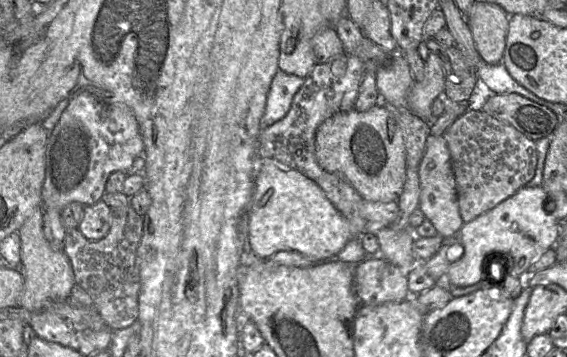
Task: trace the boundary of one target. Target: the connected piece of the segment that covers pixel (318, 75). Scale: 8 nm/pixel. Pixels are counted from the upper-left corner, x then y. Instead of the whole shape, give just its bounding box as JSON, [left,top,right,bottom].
[257,53,367,238]

